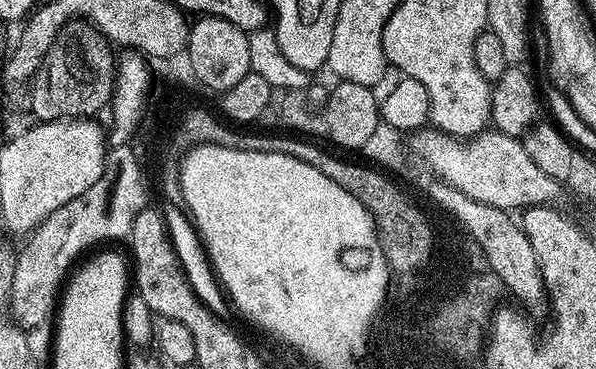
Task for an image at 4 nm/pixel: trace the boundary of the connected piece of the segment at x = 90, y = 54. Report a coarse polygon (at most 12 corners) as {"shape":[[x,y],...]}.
{"shape":[[69,20],[33,74],[35,119],[92,118],[110,104],[113,45]]}

